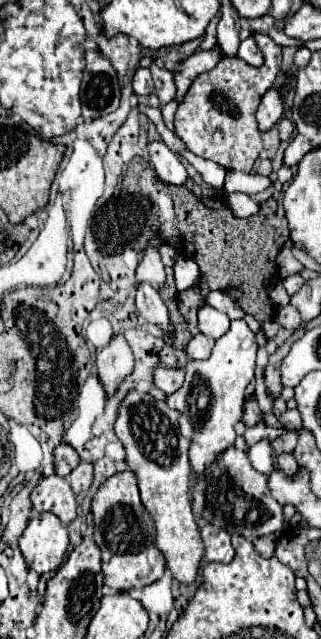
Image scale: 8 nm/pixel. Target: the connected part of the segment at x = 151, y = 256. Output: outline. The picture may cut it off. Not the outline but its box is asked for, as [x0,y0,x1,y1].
[137,246,165,288]

